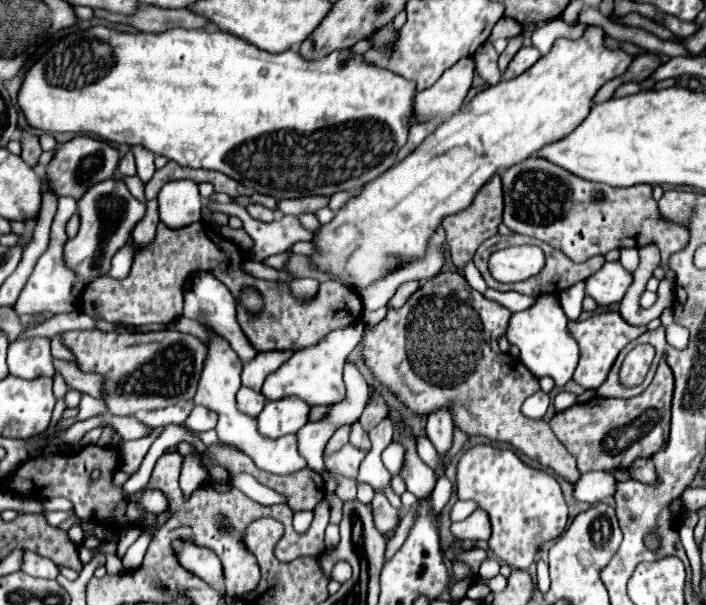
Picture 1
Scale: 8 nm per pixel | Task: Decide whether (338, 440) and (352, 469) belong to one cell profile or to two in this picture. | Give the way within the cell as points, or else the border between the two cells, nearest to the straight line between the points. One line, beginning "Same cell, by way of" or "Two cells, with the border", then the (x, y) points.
Two cells, with the border (324, 457), (329, 456), (329, 454), (337, 453), (338, 451), (340, 451), (340, 449), (342, 449), (342, 447), (344, 447), (344, 445), (349, 444)

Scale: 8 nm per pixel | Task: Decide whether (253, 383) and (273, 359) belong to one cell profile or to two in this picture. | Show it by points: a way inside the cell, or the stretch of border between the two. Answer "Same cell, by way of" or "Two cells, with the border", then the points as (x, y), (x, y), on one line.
Same cell, by way of (258, 368)

